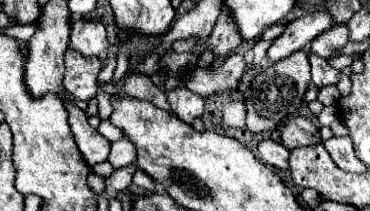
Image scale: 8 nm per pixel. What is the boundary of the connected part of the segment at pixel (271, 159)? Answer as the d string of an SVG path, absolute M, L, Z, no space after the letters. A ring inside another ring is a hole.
M265 138L265 140L259 142L257 148L259 148L261 158L269 166L273 166L277 170L289 170L289 150L281 142L271 140L271 138Z

